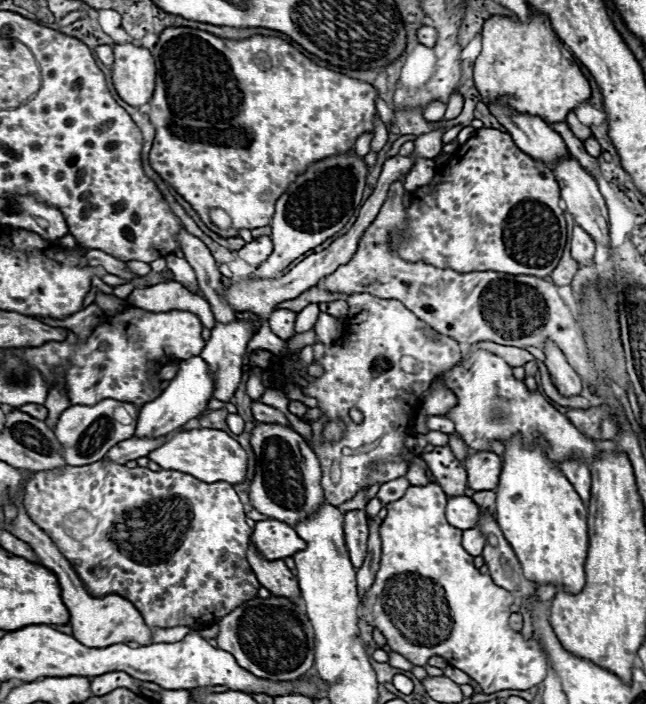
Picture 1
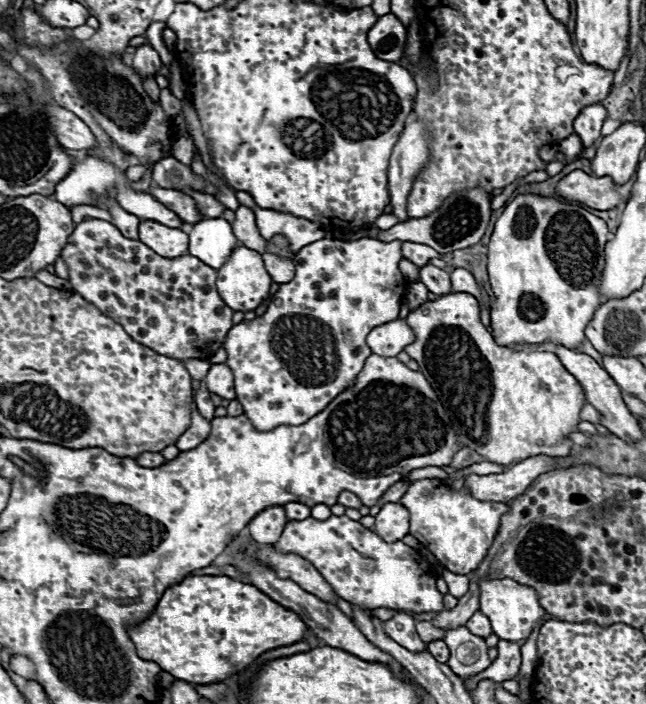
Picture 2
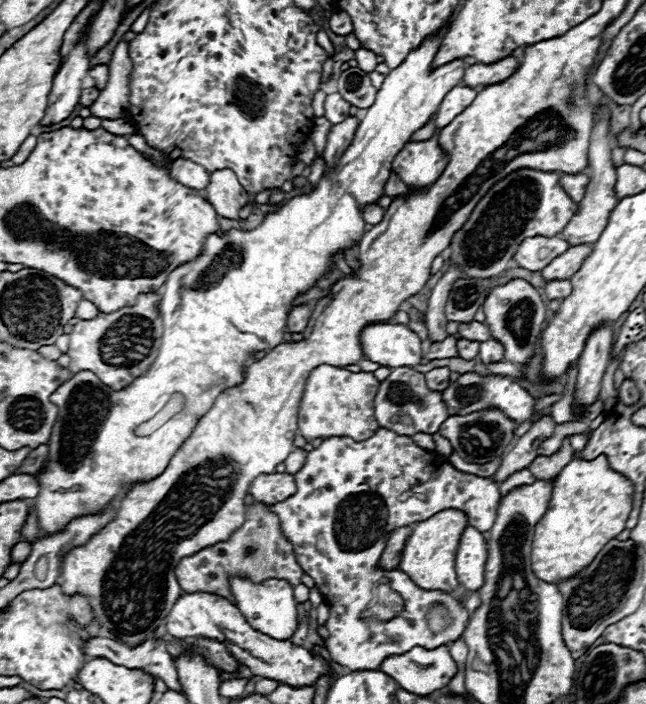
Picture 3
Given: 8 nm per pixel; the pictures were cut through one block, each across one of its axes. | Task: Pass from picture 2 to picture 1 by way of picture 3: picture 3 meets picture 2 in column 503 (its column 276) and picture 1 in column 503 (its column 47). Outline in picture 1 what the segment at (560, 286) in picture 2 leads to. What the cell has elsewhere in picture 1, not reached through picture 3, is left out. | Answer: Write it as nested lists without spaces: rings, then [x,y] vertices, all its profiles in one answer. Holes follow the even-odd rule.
[[[514,436],[512,440],[504,444],[506,444],[506,454],[504,454],[504,464],[502,464],[500,484],[496,488],[498,524],[504,532],[504,538],[514,548],[522,564],[526,580],[532,580],[536,584],[552,584],[558,590],[578,594],[586,584],[584,562],[586,562],[589,546],[588,528],[586,528],[588,510],[582,504],[580,496],[576,496],[576,490],[572,488],[572,484],[568,484],[568,480],[564,480],[564,474],[556,468],[558,464],[548,460],[542,448],[526,450],[520,444],[520,436]]]

